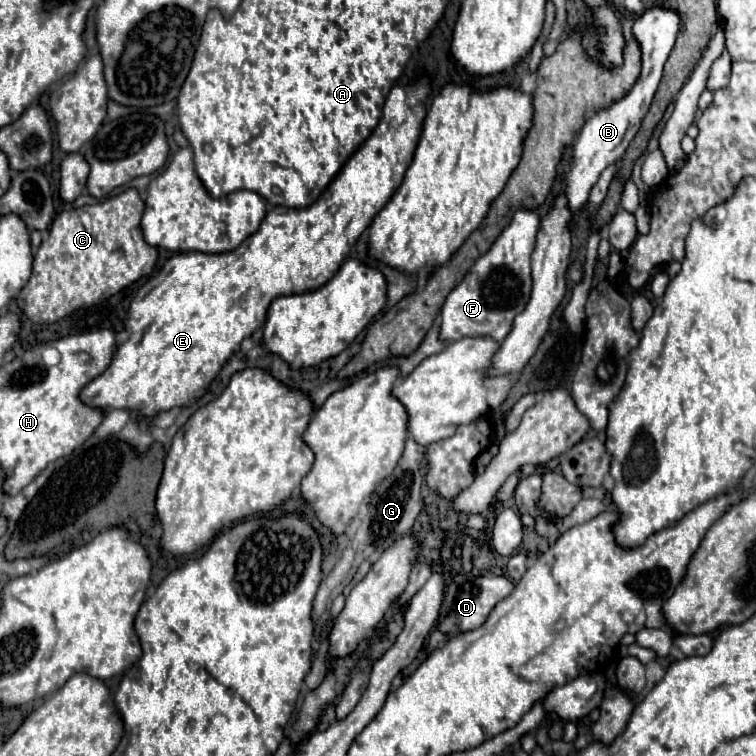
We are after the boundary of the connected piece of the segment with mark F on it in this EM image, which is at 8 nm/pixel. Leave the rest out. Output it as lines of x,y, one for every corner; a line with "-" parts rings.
531,210
515,212
511,224
501,232
495,244
483,254
463,282
447,296
441,310
439,338
445,342
461,340
465,336
489,336
501,342
511,330
513,318
523,312
527,296
531,294
531,252
539,230
539,216

